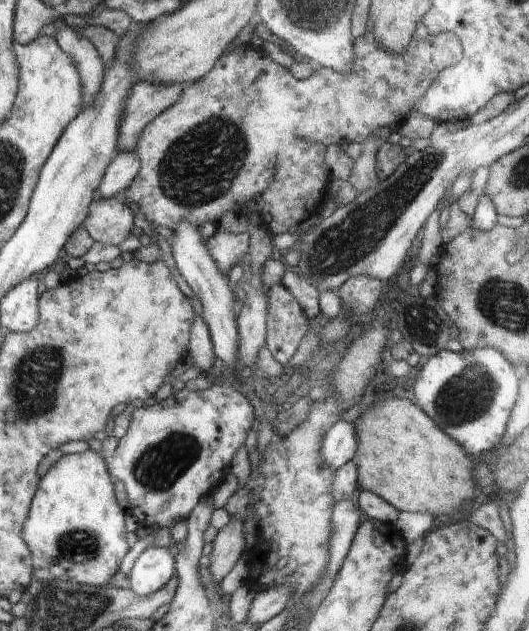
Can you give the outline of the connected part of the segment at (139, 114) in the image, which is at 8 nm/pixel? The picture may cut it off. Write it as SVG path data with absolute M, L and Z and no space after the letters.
M137 81L132 86L121 121L118 148L133 151L141 131L164 110L175 104L181 96L184 84Z

